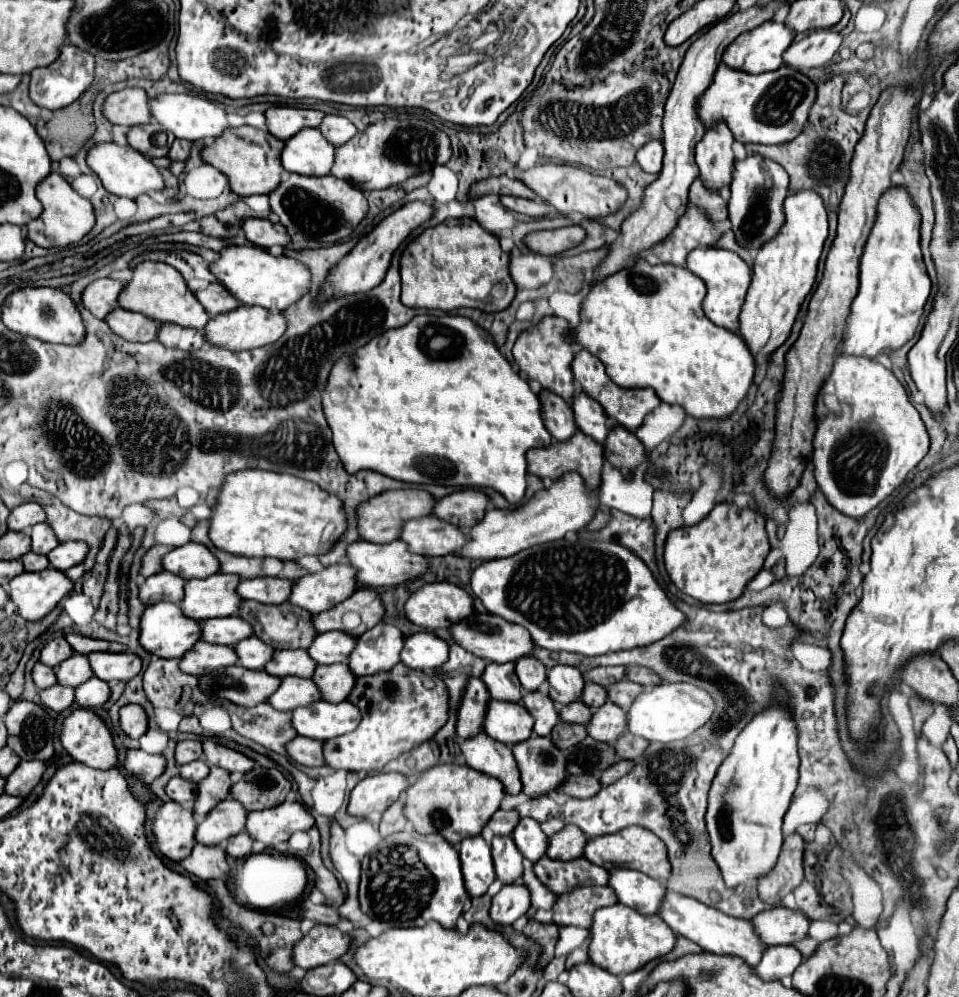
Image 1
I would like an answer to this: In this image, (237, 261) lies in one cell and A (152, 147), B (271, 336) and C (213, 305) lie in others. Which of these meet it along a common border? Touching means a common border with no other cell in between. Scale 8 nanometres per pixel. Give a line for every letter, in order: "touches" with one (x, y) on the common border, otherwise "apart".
A: apart
B: touches (262, 306)
C: touches (229, 292)

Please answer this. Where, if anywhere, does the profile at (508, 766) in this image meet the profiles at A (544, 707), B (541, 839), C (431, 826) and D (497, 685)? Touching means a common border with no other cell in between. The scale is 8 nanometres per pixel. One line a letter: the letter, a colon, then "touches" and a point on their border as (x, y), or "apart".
A: apart
B: apart
C: touches (488, 774)
D: apart

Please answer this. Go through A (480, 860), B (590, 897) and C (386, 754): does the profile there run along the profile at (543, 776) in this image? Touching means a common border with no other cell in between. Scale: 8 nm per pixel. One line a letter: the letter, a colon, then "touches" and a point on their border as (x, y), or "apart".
A: apart
B: apart
C: apart

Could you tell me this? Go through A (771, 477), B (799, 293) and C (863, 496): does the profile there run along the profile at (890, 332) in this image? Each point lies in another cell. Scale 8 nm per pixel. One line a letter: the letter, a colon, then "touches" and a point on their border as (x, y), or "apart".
A: touches (859, 261)
B: apart
C: touches (859, 355)

